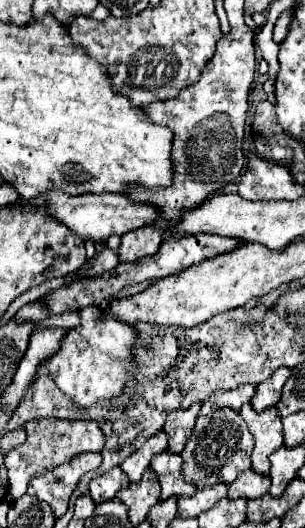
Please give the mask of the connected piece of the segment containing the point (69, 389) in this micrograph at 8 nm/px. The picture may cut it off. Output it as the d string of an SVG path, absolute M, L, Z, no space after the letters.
M98 306L82 308L80 310L80 318L82 318L80 326L68 330L66 338L62 340L60 350L46 362L46 368L52 376L52 380L56 382L56 386L80 408L88 408L94 402L120 396L124 392L124 388L128 386L128 382L136 382L136 376L138 376L138 362L134 358L134 352L136 352L136 346L140 342L140 336L136 334L136 330L132 326L122 324L114 318L106 318L104 322L100 322L98 320L100 314L102 314L102 310Z

